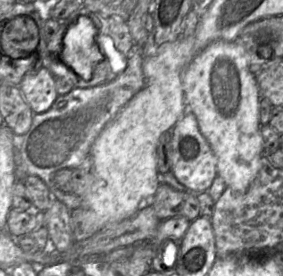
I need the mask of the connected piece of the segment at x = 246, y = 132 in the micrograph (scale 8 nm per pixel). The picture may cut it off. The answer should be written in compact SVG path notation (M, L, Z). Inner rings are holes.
M218 40L204 48L185 69L183 92L216 159L217 173L227 187L245 192L261 168L264 153L259 103L261 93L241 41Z

